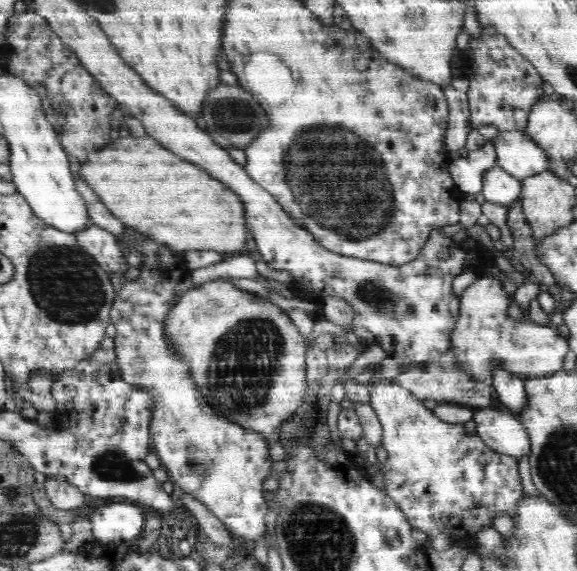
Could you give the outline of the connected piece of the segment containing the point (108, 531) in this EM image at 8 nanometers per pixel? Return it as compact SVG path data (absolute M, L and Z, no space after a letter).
M118 501L96 509L89 520L93 539L112 545L141 537L146 516L133 502Z

